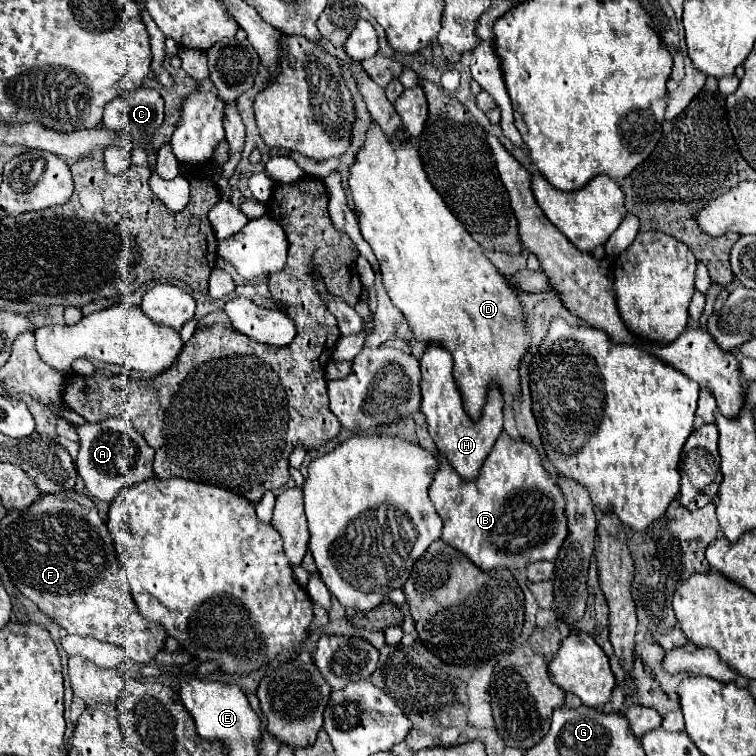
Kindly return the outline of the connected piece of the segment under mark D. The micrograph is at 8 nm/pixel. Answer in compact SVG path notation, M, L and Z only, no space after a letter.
M372 123L366 143L358 153L356 163L350 167L348 187L354 197L362 237L370 243L380 263L382 281L392 305L402 311L416 341L424 343L426 347L440 345L452 355L454 381L462 393L464 411L470 415L470 419L478 421L482 417L490 385L498 385L500 393L508 393L510 401L520 399L522 391L518 369L524 357L530 353L532 343L524 303L520 301L518 291L496 269L496 265L488 261L480 245L458 223L442 201L440 193L430 185L416 147L410 141L388 143L380 127Z

